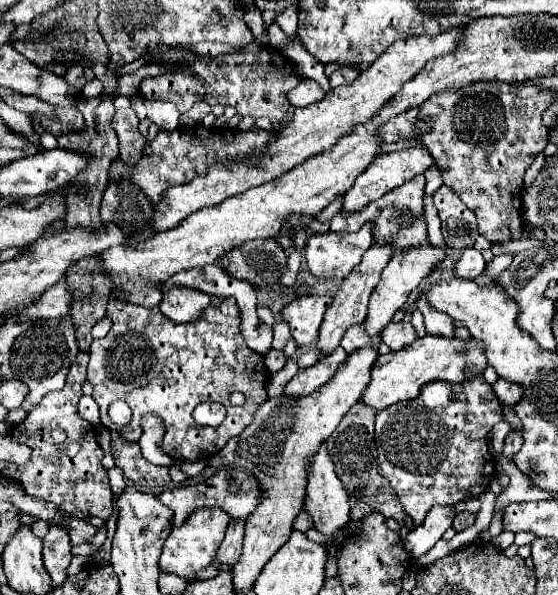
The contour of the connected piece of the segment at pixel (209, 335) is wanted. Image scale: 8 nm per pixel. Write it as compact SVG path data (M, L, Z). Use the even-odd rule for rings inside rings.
M223 298L221 306L209 306L207 318L199 318L197 322L187 324L175 324L164 316L159 307L146 308L129 304L125 300L109 300L105 316L113 322L113 328L109 334L101 340L93 340L89 348L89 366L87 366L87 380L93 386L93 398L99 404L101 410L101 422L109 430L117 430L125 440L135 442L141 434L141 418L143 414L157 414L165 422L165 435L162 441L162 449L175 460L205 460L213 454L217 454L229 438L239 436L243 428L247 428L253 422L255 412L259 406L267 400L265 384L269 380L269 374L263 366L263 356L255 354L243 340L239 332L239 306L235 298ZM243 390L245 404L243 406L231 406L229 392ZM113 400L125 400L131 410L133 418L125 428L117 428L111 424L107 416L107 408ZM211 400L211 402L223 402L227 406L227 418L217 428L201 426L193 420L193 410L197 404Z

